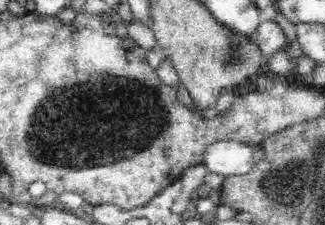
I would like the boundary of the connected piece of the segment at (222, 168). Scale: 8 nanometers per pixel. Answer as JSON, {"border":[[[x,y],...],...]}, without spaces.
{"border":[[[218,142],[210,145],[203,155],[201,164],[208,173],[218,173],[222,177],[241,177],[246,175],[256,165],[253,158],[258,145],[246,145],[240,142]]]}

